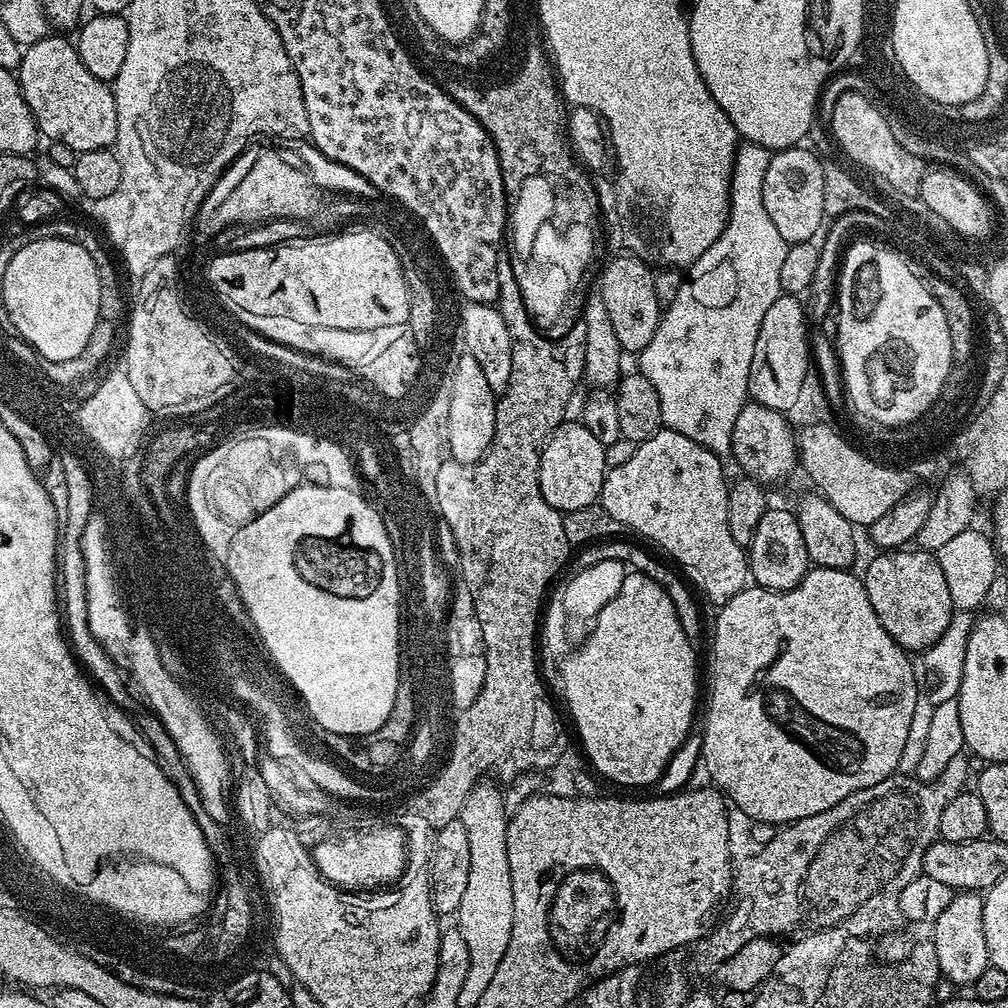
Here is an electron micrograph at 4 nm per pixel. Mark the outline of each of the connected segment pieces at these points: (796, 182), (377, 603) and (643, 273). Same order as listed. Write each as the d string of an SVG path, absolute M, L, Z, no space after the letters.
M804 147L773 151L770 166L766 166L766 178L762 178L762 206L766 206L766 214L770 214L778 234L782 234L789 245L813 239L817 235L815 232L819 233L826 224L823 210L824 164Z
M305 482L298 483L296 490L290 490L290 494L286 494L286 498L282 498L282 502L278 502L274 506L270 506L270 510L266 510L266 514L262 514L258 518L254 518L254 522L250 522L246 526L242 526L242 530L238 530L233 536L229 544L228 555L223 558L223 562L228 569L228 576L236 587L237 593L244 603L244 608L252 620L252 626L258 637L259 643L262 645L263 651L269 652L271 663L278 669L279 675L294 689L297 695L303 700L305 706L308 708L312 715L313 721L316 724L320 723L322 727L328 731L332 736L346 736L355 738L357 736L365 736L371 732L378 730L378 726L382 726L386 722L386 714L389 710L389 704L394 704L396 691L399 686L399 664L400 664L400 629L402 619L402 572L398 567L395 556L395 550L392 549L392 542L390 537L387 536L386 527L383 525L382 518L380 517L377 509L373 507L359 491L351 492L350 490L333 488L330 483L322 482L322 484L305 484Z
M631 254L616 256L604 268L600 276L598 295L606 302L606 310L610 314L610 323L614 326L614 334L618 334L618 342L625 353L639 354L646 346L650 346L650 338L660 325L662 306L658 302L658 294L654 294L654 272L644 261Z

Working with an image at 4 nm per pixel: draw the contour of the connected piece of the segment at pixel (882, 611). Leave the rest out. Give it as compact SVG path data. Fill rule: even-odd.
M884 550L862 572L866 594L870 594L870 606L878 614L878 622L909 653L920 654L929 648L950 626L954 615L950 589L945 575L933 553L923 550Z

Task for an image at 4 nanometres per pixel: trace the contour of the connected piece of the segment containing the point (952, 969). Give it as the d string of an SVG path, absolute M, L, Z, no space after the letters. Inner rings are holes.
M958 892L952 897L949 906L942 910L931 927L931 951L935 954L941 977L958 986L971 987L982 971L988 968L988 951L986 950L985 931L982 930L983 897L979 893Z

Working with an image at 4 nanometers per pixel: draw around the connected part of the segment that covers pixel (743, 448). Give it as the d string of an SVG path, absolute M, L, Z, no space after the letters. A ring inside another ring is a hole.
M745 404L738 422L734 422L731 455L736 456L745 477L758 480L765 486L771 486L780 480L798 464L798 436L788 425L789 417L778 410L770 410L761 404Z

